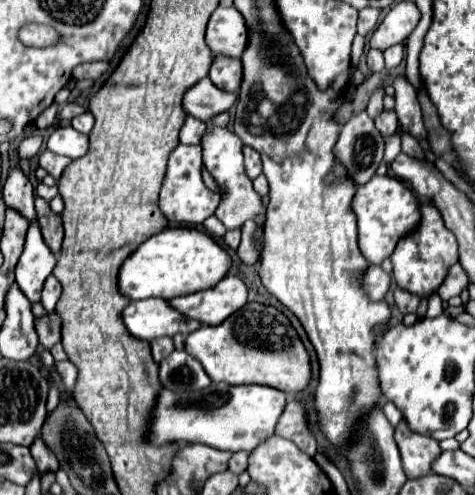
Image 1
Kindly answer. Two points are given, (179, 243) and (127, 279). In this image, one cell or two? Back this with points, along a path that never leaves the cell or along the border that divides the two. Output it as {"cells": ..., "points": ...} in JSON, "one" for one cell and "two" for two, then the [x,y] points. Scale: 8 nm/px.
{"cells":"one","points":[[181,245],[166,257]]}

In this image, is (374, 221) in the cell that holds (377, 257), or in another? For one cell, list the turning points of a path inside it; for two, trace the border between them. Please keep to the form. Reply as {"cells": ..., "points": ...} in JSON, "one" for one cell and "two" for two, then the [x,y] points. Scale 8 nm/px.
{"cells":"one","points":[[373,239]]}

